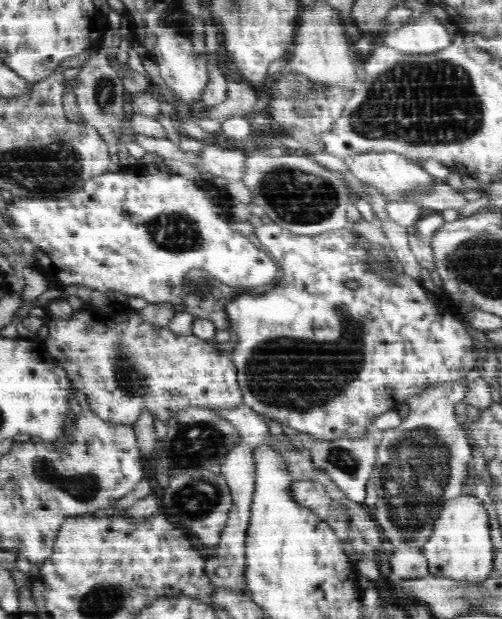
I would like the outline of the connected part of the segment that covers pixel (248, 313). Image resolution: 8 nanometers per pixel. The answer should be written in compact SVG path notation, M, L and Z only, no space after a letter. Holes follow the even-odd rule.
M270 222L269 224L264 224L256 228L256 237L262 244L262 247L266 249L266 252L270 254L270 257L278 262L280 276L278 280L272 285L274 289L254 291L254 295L246 295L246 293L248 293L248 291L246 291L244 294L238 295L236 299L233 299L233 301L230 301L225 308L225 311L228 315L228 320L230 321L229 331L236 335L237 339L239 340L230 356L234 360L234 366L236 366L238 384L240 384L242 390L242 403L243 405L252 408L252 410L254 410L256 413L260 415L268 415L268 417L273 419L273 421L278 421L278 423L281 425L288 425L288 427L292 427L292 429L297 429L299 432L307 433L314 439L322 441L334 441L336 439L342 438L359 438L360 436L366 435L366 433L368 433L368 431L373 428L372 422L374 418L381 413L386 413L386 411L390 411L390 409L397 409L398 406L406 402L406 399L414 398L416 395L420 395L422 391L426 391L426 389L436 384L453 382L454 380L462 379L462 377L466 378L468 371L474 369L474 367L477 367L476 363L478 363L478 347L474 347L474 338L468 334L468 327L466 327L467 315L463 315L463 308L460 306L460 303L452 301L450 295L448 294L434 295L434 291L430 291L430 287L426 287L426 283L416 282L414 278L410 278L410 275L404 273L404 271L394 273L393 277L395 277L395 282L392 282L392 280L388 280L388 278L380 276L380 274L376 274L376 272L372 272L372 270L368 270L366 262L362 262L362 259L366 259L366 255L369 253L365 248L357 245L357 239L355 239L355 236L349 231L348 227L343 229L336 229L336 231L328 231L328 233L322 233L322 235L312 235L311 237L310 235L293 235L286 229L279 228L278 224ZM348 279L354 279L354 281L358 281L358 288L354 290L346 287L344 283L348 281Z

